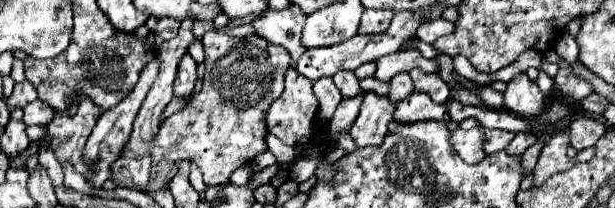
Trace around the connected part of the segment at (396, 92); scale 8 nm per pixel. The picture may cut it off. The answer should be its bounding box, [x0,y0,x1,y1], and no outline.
[388,72,413,103]

